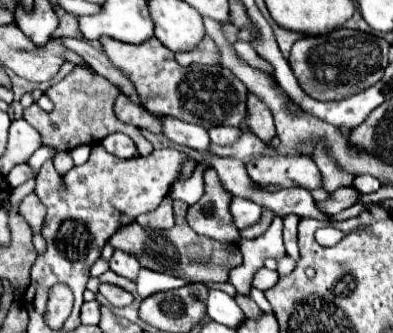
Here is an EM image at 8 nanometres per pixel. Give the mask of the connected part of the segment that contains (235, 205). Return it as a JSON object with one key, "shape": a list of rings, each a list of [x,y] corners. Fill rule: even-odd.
{"shape":[[[233,197],[229,209],[231,209],[231,215],[233,215],[233,223],[239,231],[245,229],[245,227],[251,227],[261,217],[261,207],[257,203],[249,201],[249,199]]]}

